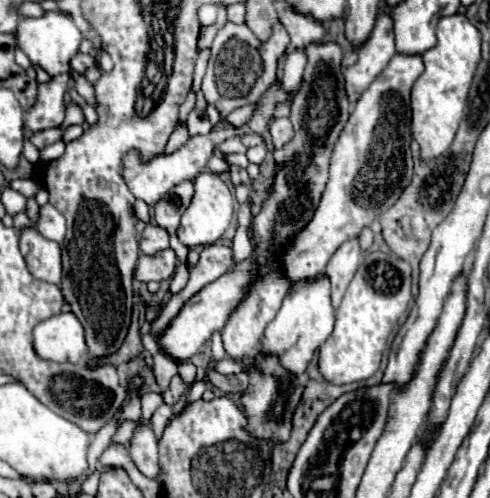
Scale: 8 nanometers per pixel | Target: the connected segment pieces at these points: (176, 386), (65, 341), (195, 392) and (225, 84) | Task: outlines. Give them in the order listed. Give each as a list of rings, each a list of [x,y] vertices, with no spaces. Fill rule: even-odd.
[[[174,376],[174,380],[170,382],[170,388],[166,392],[162,392],[162,398],[164,398],[164,404],[174,404],[184,392],[184,382],[180,376]]]
[[[72,312],[56,314],[34,328],[34,348],[42,360],[82,362],[86,356],[84,328]]]
[[[206,380],[194,382],[194,386],[190,388],[190,392],[188,392],[188,396],[186,396],[186,406],[190,406],[192,402],[196,402],[196,400],[204,394],[204,390],[206,390]]]
[[[226,22],[214,38],[214,44],[210,48],[212,56],[208,62],[208,72],[202,80],[202,92],[208,104],[214,104],[224,118],[234,108],[258,102],[260,96],[272,86],[278,58],[284,54],[288,44],[290,44],[290,34],[282,26],[282,22],[276,22],[272,26],[272,36],[264,42],[256,38],[256,34],[248,28],[248,24]]]

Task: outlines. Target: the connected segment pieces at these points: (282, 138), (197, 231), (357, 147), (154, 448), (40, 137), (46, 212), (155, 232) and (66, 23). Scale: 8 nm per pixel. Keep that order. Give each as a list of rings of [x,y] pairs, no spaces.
[[[276,118],[270,122],[270,136],[272,136],[274,148],[284,146],[292,138],[292,134],[294,134],[294,130],[292,130],[292,124],[288,118]]]
[[[202,172],[194,178],[194,196],[192,196],[192,204],[186,208],[180,228],[178,228],[178,238],[184,246],[192,248],[192,246],[208,246],[214,244],[222,238],[222,234],[226,232],[232,214],[234,214],[234,196],[230,194],[228,186],[220,180],[218,174],[212,172]]]
[[[394,54],[384,72],[364,90],[354,104],[330,160],[330,180],[312,222],[298,232],[294,244],[282,256],[290,280],[310,278],[322,272],[342,242],[354,238],[374,218],[386,212],[412,178],[410,154],[410,90],[424,72],[420,54]]]
[[[146,426],[138,428],[130,440],[130,456],[136,464],[136,468],[146,478],[158,478],[160,476],[160,464],[158,464],[158,442],[154,438],[154,432]]]
[[[50,128],[50,130],[42,130],[42,132],[34,132],[32,134],[32,144],[42,150],[54,142],[58,142],[62,138],[62,130],[60,128]]]
[[[46,204],[40,208],[40,220],[38,220],[36,228],[40,230],[40,234],[44,238],[54,240],[54,242],[62,242],[64,234],[66,234],[66,220],[52,204]]]
[[[146,226],[138,244],[140,244],[142,254],[152,256],[152,254],[168,248],[168,234],[166,234],[166,230],[162,230],[158,226]]]
[[[46,12],[40,18],[20,18],[16,40],[18,40],[18,48],[32,60],[32,64],[40,64],[50,76],[58,76],[70,72],[68,62],[78,52],[82,34],[68,16],[60,12]]]

